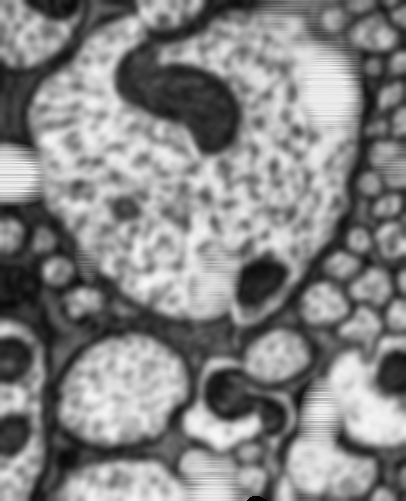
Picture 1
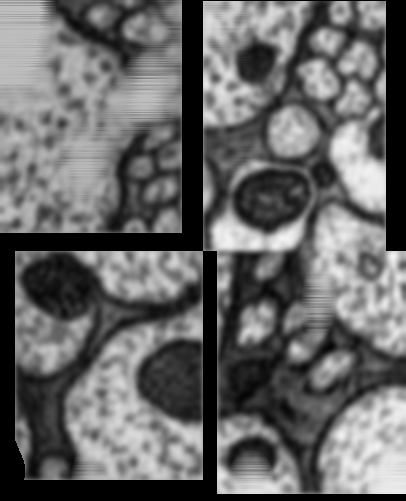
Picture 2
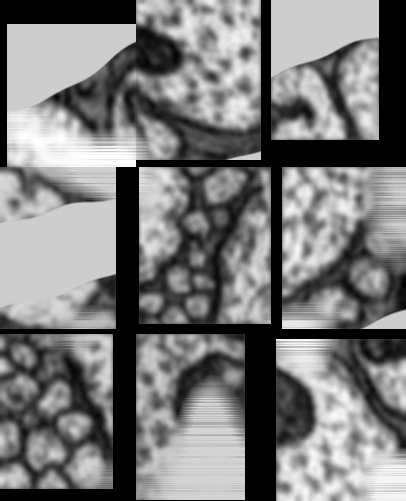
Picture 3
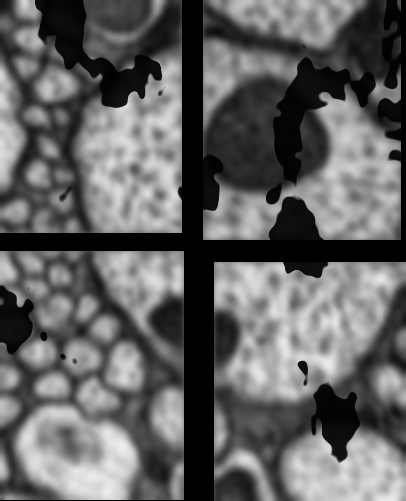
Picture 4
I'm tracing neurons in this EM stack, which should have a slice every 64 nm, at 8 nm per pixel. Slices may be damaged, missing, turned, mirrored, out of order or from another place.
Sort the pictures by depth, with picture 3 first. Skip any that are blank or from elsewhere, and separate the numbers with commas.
3, 4, 1, 2

